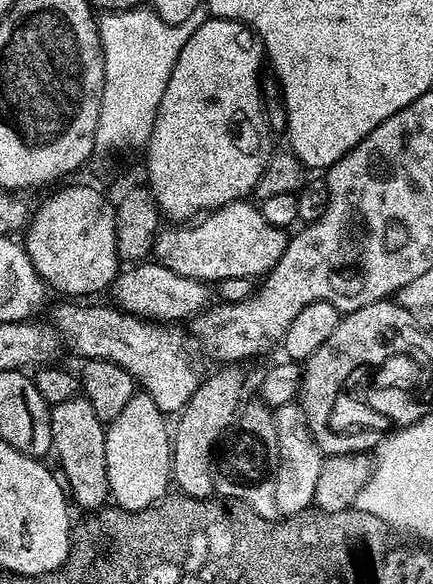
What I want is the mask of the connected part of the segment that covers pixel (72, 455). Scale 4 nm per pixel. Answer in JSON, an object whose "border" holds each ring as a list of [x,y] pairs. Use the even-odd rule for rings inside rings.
{"border":[[[77,396],[62,400],[62,404],[52,407],[52,448],[54,458],[64,469],[63,481],[71,501],[76,502],[84,512],[95,512],[109,501],[108,473],[106,472],[106,426],[94,412],[88,399]]]}

